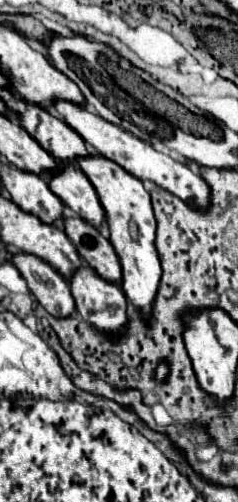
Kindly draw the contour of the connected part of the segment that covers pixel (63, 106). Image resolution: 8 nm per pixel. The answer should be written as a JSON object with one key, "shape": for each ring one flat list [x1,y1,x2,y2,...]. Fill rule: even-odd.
{"shape":[[60,99,60,101,54,101,54,113,58,113,84,141,88,147,96,149,102,157,118,163,124,171,128,171,130,175,138,177,138,179,148,179,148,181,154,181,156,185,164,187,166,191,178,195,180,199,188,201,188,203,194,203,194,205,200,205,200,207,206,207,208,205,208,185,202,181,200,175,196,175,194,171,190,171,184,163,172,159,170,155,166,153,160,153,156,151,152,145,144,143,142,139,134,137,132,133,124,131,122,127,98,117,96,113,90,113,86,107,82,105,76,105,72,101,66,101,66,99]]}

